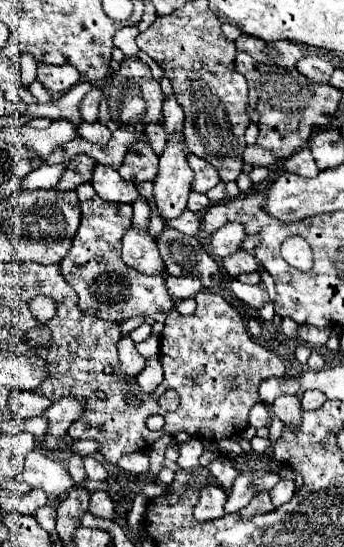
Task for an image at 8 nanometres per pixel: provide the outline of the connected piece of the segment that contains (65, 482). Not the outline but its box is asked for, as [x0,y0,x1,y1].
[17,449,75,499]

